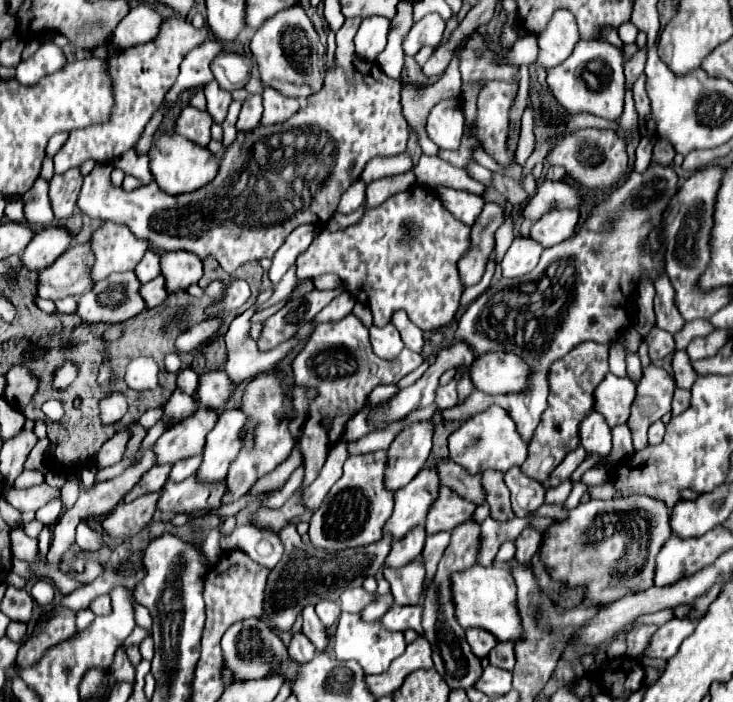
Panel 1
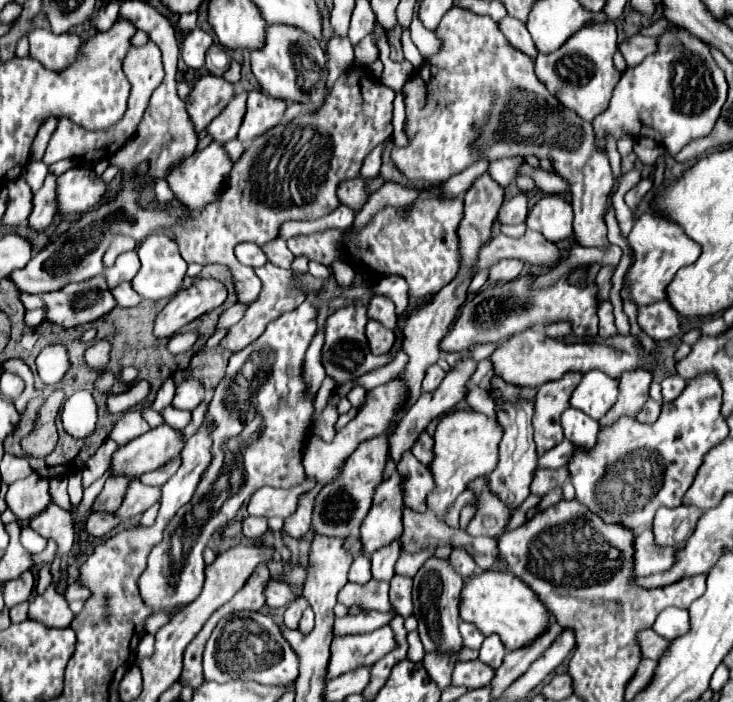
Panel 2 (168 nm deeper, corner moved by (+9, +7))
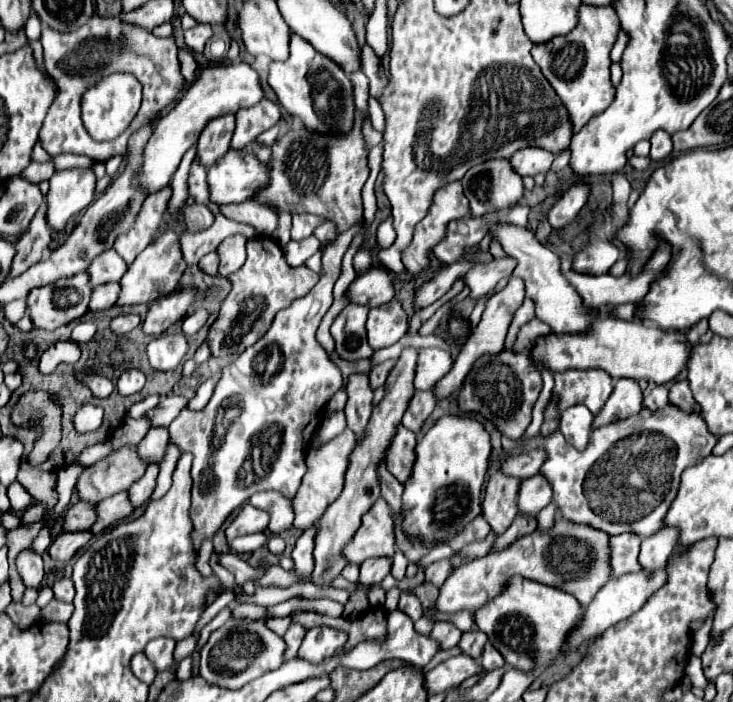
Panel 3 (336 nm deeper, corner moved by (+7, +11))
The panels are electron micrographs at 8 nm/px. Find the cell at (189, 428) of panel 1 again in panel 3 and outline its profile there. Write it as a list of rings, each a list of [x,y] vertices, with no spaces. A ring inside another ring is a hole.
[[[122,446],[114,450],[112,456],[106,456],[106,460],[100,460],[82,472],[76,486],[80,500],[96,504],[116,492],[128,490],[146,468],[146,460],[138,456],[138,446]]]

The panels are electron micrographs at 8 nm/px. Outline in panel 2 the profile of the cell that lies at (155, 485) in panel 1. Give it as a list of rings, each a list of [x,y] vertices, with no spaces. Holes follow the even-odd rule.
[[[112,476],[112,480],[106,480],[102,492],[92,504],[92,512],[114,512],[120,506],[120,500],[124,498],[124,488],[130,480],[120,480],[120,476]]]

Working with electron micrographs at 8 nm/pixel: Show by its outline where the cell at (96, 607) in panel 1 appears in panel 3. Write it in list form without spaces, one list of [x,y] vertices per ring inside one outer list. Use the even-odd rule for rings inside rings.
[[[56,578],[54,584],[52,584],[52,590],[54,590],[54,598],[62,600],[62,602],[72,602],[74,598],[74,582],[70,578]]]

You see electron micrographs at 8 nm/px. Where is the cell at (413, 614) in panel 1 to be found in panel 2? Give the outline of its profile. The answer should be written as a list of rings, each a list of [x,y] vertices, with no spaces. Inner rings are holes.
[[[366,610],[360,612],[356,616],[344,616],[344,618],[336,618],[332,632],[334,636],[348,636],[348,634],[366,634],[372,632],[384,624],[390,622],[390,618],[396,612],[376,612],[376,610]]]

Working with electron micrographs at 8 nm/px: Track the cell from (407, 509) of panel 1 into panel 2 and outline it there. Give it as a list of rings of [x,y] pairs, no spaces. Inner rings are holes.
[[[400,474],[392,480],[382,482],[372,498],[372,508],[364,518],[364,536],[360,536],[362,550],[360,554],[370,556],[372,552],[388,546],[400,536],[400,516],[402,516],[402,492],[400,492]]]

